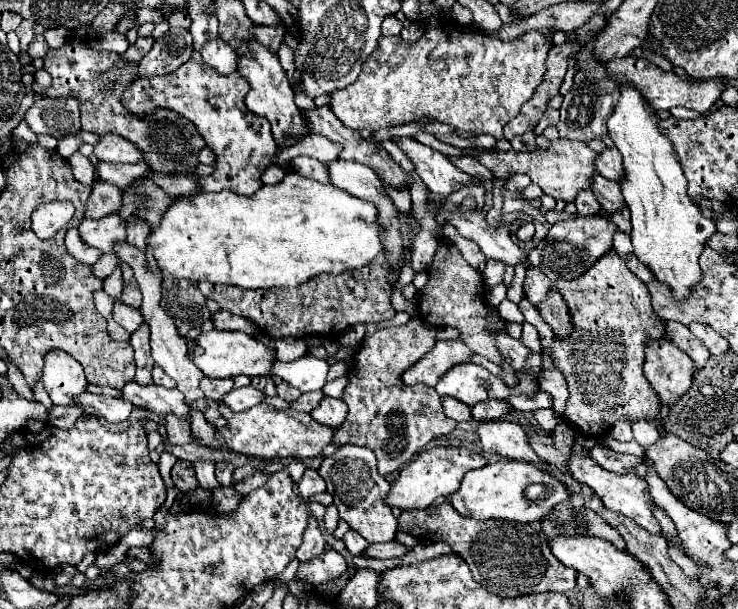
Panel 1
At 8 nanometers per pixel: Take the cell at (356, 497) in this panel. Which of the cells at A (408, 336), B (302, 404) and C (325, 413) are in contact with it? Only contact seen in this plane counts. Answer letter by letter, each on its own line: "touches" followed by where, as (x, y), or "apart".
A: touches (366, 447)
B: apart
C: apart

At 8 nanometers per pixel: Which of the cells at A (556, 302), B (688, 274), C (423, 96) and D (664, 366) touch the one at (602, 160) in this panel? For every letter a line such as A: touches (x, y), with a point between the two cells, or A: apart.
A: apart
B: touches (622, 163)
C: apart
D: apart

